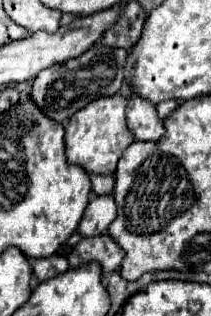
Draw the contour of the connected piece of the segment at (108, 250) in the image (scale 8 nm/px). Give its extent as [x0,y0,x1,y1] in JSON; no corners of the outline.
[69,235,125,273]

